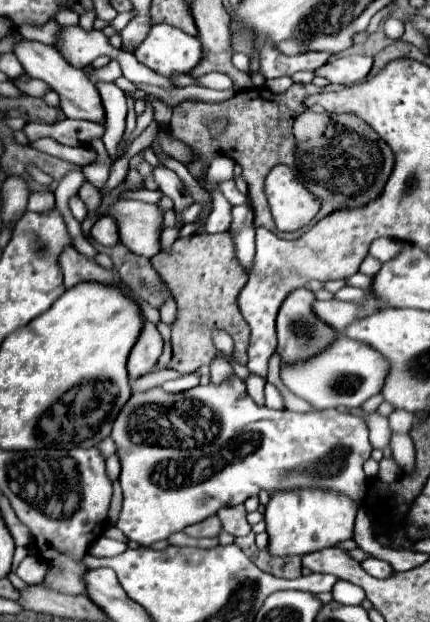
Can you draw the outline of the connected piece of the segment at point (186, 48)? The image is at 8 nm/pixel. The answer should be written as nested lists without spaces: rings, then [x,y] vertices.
[[[159,24],[151,28],[149,36],[133,54],[141,64],[159,74],[187,74],[201,60],[201,42],[185,32],[165,32],[165,24]]]

